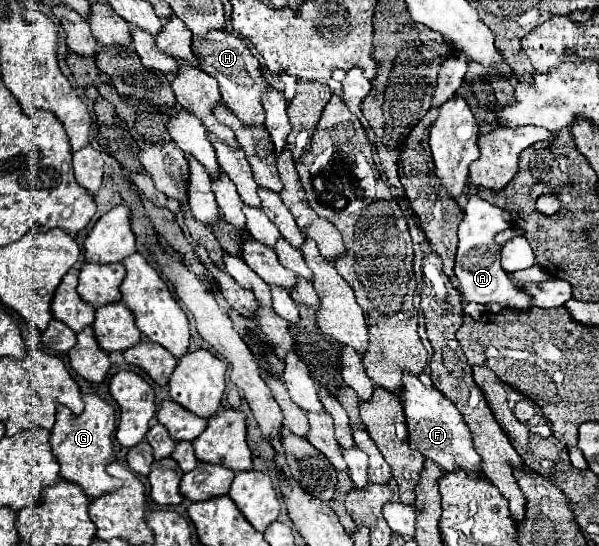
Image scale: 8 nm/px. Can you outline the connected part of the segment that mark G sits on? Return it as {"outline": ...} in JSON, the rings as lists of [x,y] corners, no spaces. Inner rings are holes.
{"outline":[[[83,395],[83,401],[85,411],[77,417],[67,407],[57,407],[57,421],[51,429],[51,451],[61,465],[59,475],[65,481],[77,483],[89,499],[97,499],[97,495],[105,495],[121,487],[119,479],[105,473],[107,463],[115,459],[111,443],[111,435],[115,431],[115,409],[97,395]]]}

